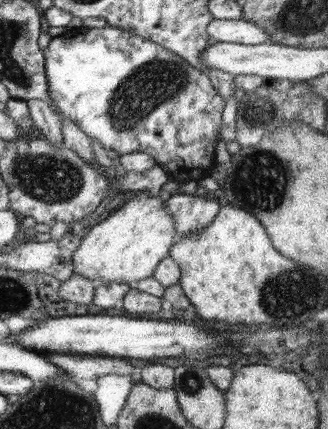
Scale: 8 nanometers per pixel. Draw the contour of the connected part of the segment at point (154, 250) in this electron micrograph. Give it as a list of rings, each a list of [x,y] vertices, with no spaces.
[[[150,192],[141,193],[113,211],[113,214],[104,221],[93,227],[87,227],[87,235],[81,239],[79,248],[72,256],[74,274],[92,280],[96,286],[100,283],[118,282],[119,284],[129,284],[131,288],[140,280],[152,277],[162,260],[169,256],[172,246],[178,239],[176,221],[168,213],[167,204],[164,203],[165,197],[165,195],[153,196]]]

